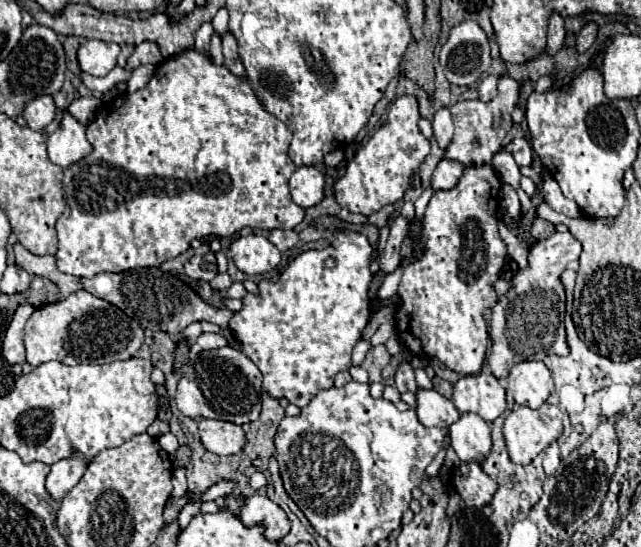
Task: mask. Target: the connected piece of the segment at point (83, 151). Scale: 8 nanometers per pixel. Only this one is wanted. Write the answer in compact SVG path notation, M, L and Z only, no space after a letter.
M67 109L59 123L59 129L47 137L49 159L59 167L69 167L93 151L85 139L85 125L81 125Z

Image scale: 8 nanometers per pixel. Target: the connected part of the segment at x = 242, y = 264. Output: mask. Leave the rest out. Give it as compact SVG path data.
M247 235L235 239L229 247L229 255L235 265L247 275L267 273L281 261L279 249L263 235Z

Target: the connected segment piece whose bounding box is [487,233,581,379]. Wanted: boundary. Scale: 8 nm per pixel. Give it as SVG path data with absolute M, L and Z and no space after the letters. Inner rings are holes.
M553 233L529 249L529 267L519 269L511 279L511 289L491 309L491 355L489 367L497 379L509 375L509 369L521 361L541 361L547 355L567 355L565 341L565 287L561 273L581 255L581 243L571 233Z

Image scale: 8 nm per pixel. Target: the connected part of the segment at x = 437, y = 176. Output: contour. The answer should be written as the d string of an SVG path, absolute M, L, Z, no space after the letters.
M441 159L439 165L435 167L435 173L431 177L431 187L435 191L439 189L453 189L463 173L463 165L459 161L449 161L449 159Z

